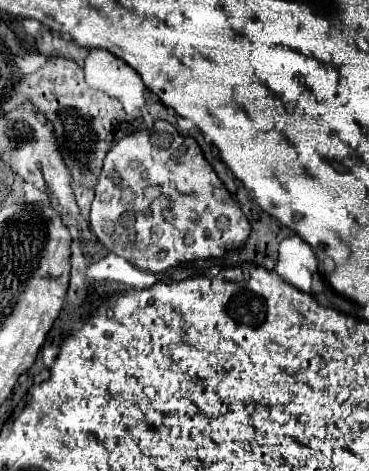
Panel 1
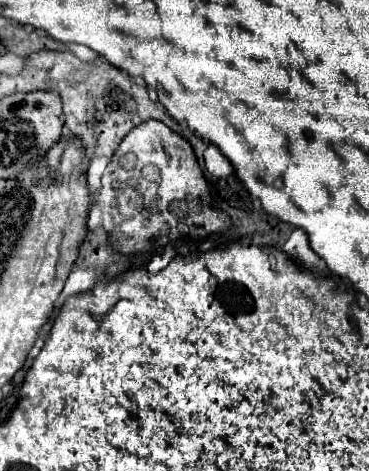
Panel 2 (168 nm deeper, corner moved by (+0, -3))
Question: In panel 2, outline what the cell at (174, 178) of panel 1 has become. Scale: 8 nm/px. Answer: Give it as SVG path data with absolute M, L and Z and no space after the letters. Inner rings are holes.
M149 119L129 131L129 135L115 151L113 161L107 165L101 183L103 187L97 195L97 203L103 207L103 227L109 233L111 247L119 249L123 255L153 251L155 247L163 247L169 241L175 241L177 235L201 239L211 233L227 231L231 225L229 215L213 207L209 183L203 177L203 171L189 141L185 141L181 135L155 119Z

